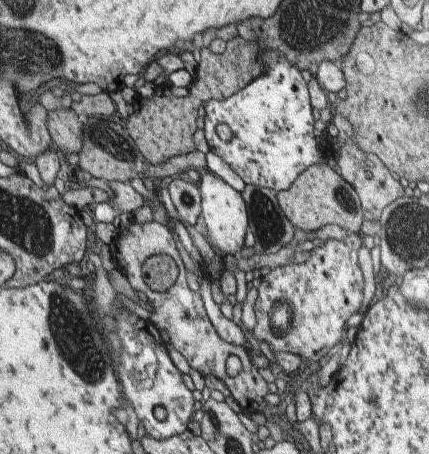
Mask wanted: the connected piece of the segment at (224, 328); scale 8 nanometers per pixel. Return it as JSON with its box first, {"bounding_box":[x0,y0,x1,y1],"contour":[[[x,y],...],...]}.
{"bounding_box":[201,278,249,347],"contour":[[[204,278],[201,282],[201,296],[206,308],[209,320],[215,328],[215,332],[219,334],[219,338],[222,338],[227,344],[238,345],[239,347],[249,346],[249,341],[245,339],[245,331],[235,324],[234,321],[227,319],[222,313],[220,306],[213,301],[211,295],[211,281]]]}

